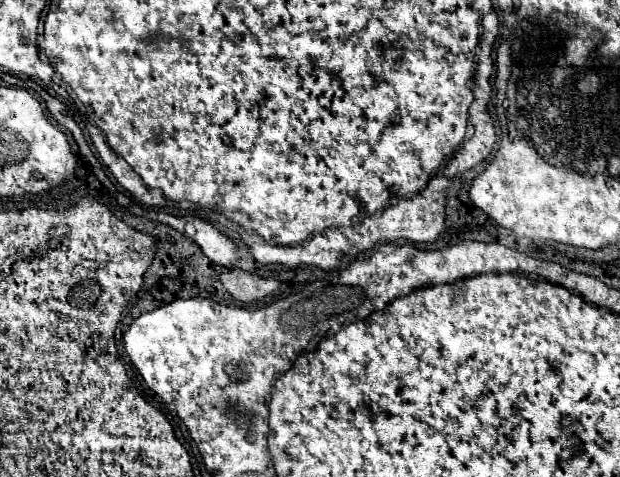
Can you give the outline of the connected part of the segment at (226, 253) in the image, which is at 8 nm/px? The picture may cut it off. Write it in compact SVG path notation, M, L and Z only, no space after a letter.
M194 218L194 226L196 226L194 242L200 246L204 256L222 266L230 266L236 260L236 246L232 240L228 240L212 224L200 218Z

